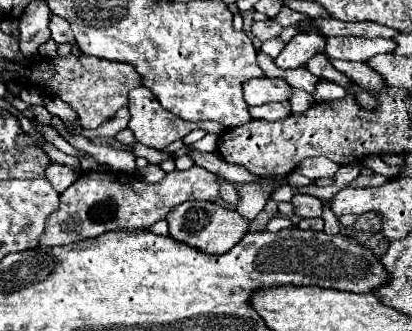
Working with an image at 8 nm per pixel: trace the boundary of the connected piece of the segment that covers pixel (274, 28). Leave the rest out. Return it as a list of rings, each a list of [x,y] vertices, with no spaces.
[[[267,20],[267,22],[255,22],[253,28],[251,28],[253,36],[257,36],[261,42],[271,40],[271,38],[277,38],[277,36],[281,34],[281,30],[283,30],[283,28],[281,28],[277,22],[273,22],[273,20]]]

